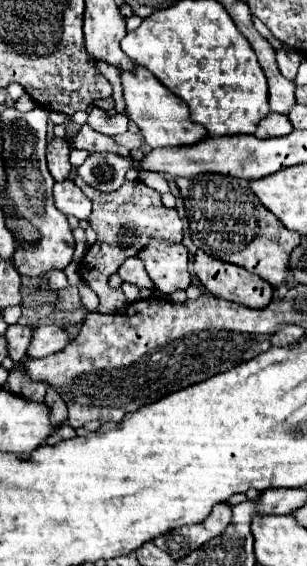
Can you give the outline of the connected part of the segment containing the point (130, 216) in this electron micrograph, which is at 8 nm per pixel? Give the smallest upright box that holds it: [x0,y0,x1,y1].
[74,177,182,313]

